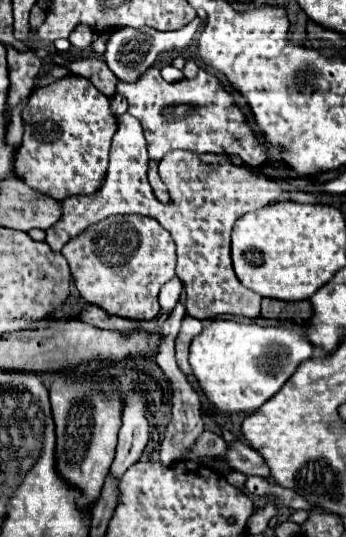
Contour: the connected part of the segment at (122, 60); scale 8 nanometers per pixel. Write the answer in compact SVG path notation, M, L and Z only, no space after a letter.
M197 18L187 28L181 28L181 30L175 30L175 32L159 32L159 30L153 30L153 28L147 28L147 26L143 26L139 30L123 28L123 30L117 30L117 32L111 34L103 58L109 66L109 70L117 76L117 80L137 82L139 74L145 74L145 70L149 70L153 66L153 62L157 60L157 56L163 50L183 50L183 48L187 48L191 44L191 38L197 32L197 28L199 28Z

